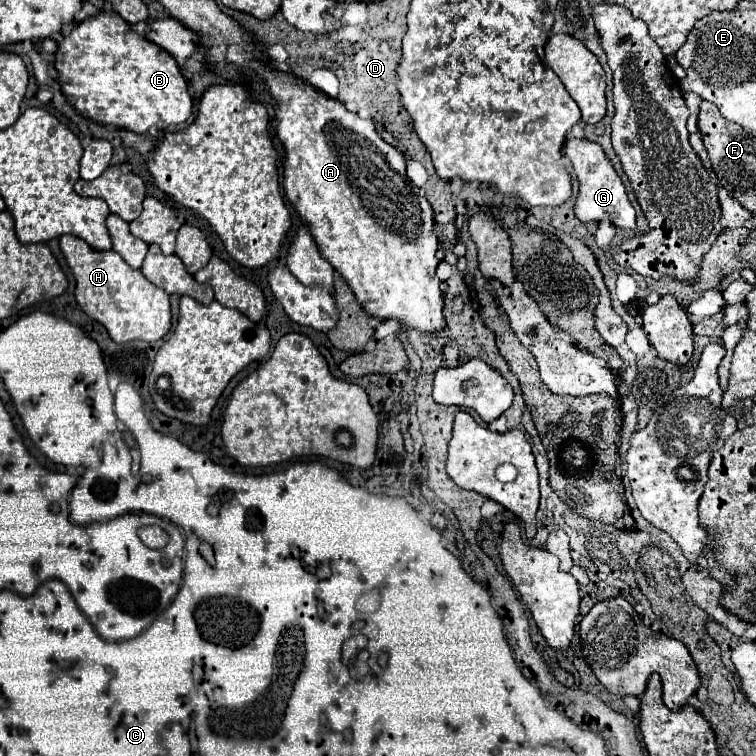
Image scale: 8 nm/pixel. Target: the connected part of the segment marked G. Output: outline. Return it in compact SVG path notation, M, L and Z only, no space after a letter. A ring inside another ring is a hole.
M566 139L564 155L572 163L572 167L578 175L578 183L580 183L578 197L576 197L576 203L574 203L574 215L584 223L606 219L616 227L636 229L634 207L628 201L628 195L626 195L626 189L622 185L620 175L614 171L612 163L606 157L606 153L602 151L602 147L594 141L588 141L588 139Z

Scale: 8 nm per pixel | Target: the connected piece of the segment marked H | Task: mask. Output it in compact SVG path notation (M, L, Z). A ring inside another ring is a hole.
M108 215L106 225L112 237L114 251L92 249L86 241L78 239L76 235L60 237L60 249L76 277L76 301L88 317L100 321L106 327L108 335L116 343L136 339L158 341L172 327L172 311L170 295L164 289L150 283L140 271L136 271L142 267L148 245L134 237L128 229L128 223L118 215Z

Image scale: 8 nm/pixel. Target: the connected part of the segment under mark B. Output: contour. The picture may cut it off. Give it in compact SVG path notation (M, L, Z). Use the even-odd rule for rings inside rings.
M114 9L76 23L58 43L54 67L62 93L74 109L86 113L96 123L146 133L152 125L166 129L186 123L192 115L188 83L174 57L138 35Z

